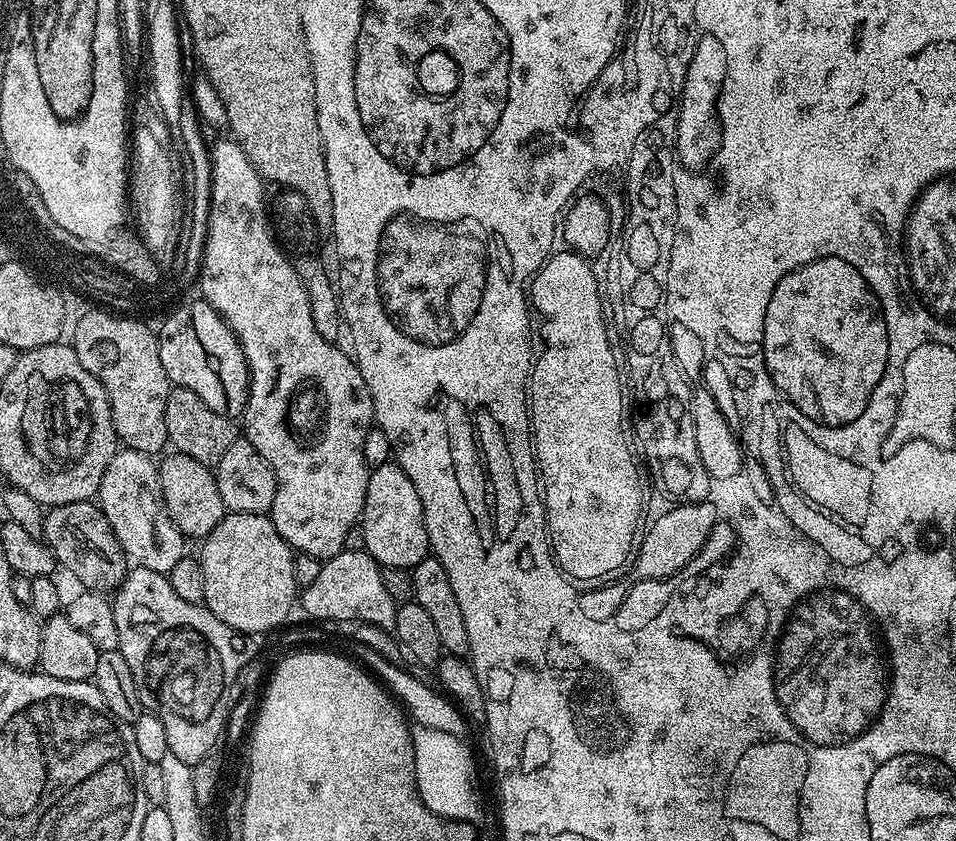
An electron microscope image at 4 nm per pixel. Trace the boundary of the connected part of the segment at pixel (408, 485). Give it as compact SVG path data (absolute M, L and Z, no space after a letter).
M395 462L383 464L382 466L378 466L369 471L368 485L366 486L366 498L364 499L364 508L360 512L358 526L366 538L364 551L367 552L369 556L374 557L381 568L406 568L411 570L415 564L422 562L424 556L429 555L430 549L428 546L428 535L426 534L426 522L424 521L424 515L422 514L422 498L418 498L418 490L414 490L414 482L410 482L408 475L405 474L405 472L400 469L400 465Z

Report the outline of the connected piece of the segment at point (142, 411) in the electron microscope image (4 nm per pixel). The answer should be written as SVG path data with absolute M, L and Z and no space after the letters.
M83 316L76 332L70 336L70 343L78 354L78 362L82 362L82 366L86 366L86 370L90 370L90 374L94 374L94 378L98 378L106 390L119 443L136 452L163 453L163 448L168 444L166 398L170 391L170 381L166 370L162 370L162 358L156 356L156 344L152 336L148 336L140 324L125 324L122 318Z

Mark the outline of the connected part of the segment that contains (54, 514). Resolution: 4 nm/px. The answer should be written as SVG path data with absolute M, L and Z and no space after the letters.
M91 500L82 502L70 502L69 504L59 504L56 508L48 508L44 513L44 534L43 539L49 548L52 549L57 561L64 564L81 580L85 589L94 592L111 593L120 587L125 576L130 571L130 561L125 556L110 522L106 522L106 514L100 509L99 503Z

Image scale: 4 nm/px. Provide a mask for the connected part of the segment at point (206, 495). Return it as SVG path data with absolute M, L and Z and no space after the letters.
M173 451L171 455L165 455L165 460L161 459L158 464L164 508L185 538L189 541L203 541L226 514L222 494L218 494L215 471L202 462L194 462L194 458L181 452Z

